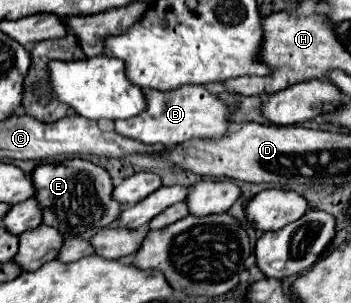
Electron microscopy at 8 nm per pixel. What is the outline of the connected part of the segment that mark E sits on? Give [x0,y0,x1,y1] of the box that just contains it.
[32,159,124,239]

